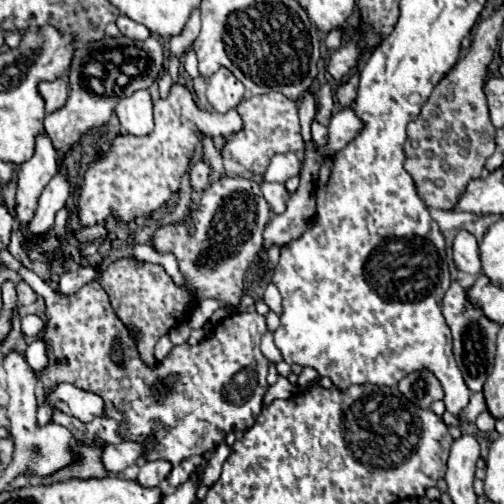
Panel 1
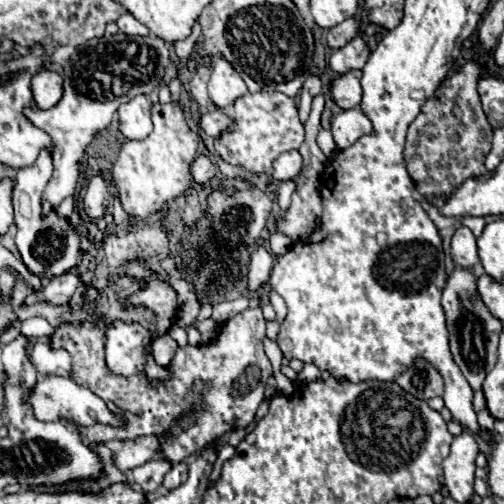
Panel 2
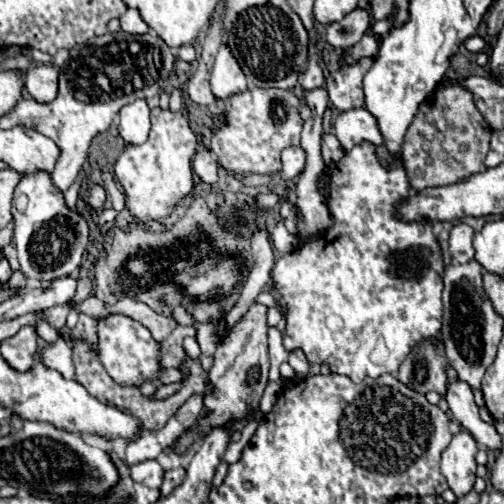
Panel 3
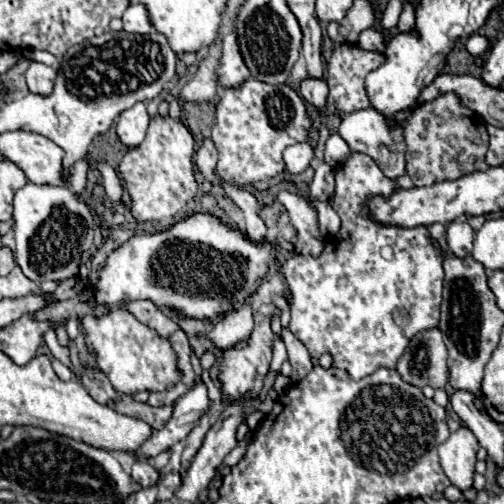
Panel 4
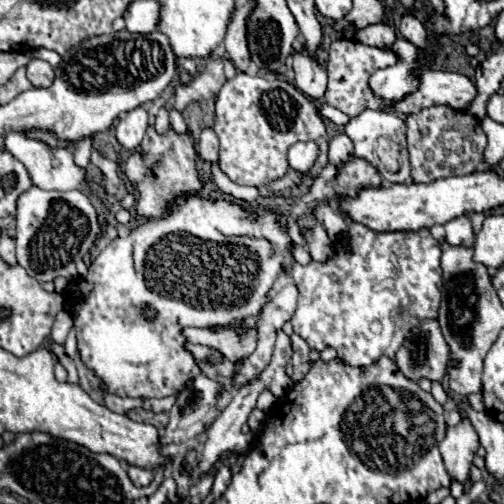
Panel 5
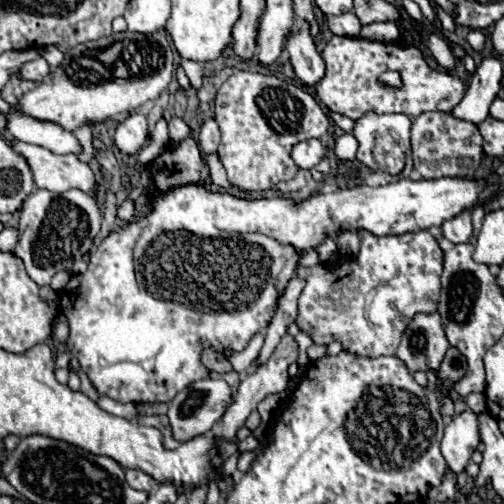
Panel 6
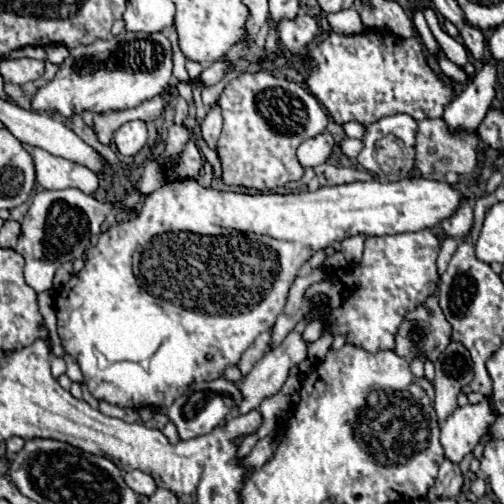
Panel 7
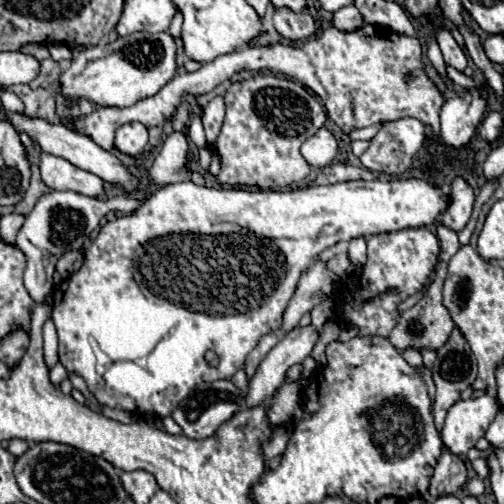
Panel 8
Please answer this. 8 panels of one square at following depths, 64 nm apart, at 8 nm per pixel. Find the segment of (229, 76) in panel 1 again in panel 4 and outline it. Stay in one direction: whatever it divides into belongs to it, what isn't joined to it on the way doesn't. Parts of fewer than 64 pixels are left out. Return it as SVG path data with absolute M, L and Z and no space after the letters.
M228 32L222 38L222 58L218 66L218 80L222 88L228 88L232 84L240 84L240 80L246 80L250 76L244 58L240 54L240 44L236 32Z

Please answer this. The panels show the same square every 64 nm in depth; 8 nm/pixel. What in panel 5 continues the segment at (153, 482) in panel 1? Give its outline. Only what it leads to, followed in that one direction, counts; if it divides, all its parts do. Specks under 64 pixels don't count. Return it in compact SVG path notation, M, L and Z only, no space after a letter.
M130 466L130 468L128 468L128 476L130 476L130 480L134 482L134 486L148 486L148 484L154 480L154 474L152 474L150 470L136 468L136 466Z

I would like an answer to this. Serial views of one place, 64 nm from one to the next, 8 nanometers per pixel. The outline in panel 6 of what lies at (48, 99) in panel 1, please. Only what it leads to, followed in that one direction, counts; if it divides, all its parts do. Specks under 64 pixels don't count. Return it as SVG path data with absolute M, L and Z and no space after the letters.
M38 58L38 60L32 60L32 62L22 64L20 78L22 80L32 80L32 82L42 82L42 80L48 78L48 72L50 72L48 62L44 58Z

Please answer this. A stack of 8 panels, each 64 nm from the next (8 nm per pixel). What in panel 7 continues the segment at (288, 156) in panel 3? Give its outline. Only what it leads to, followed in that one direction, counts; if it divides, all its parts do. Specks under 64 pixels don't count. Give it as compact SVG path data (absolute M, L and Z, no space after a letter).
M322 132L322 134L318 134L318 136L300 144L298 160L304 168L320 166L330 158L332 148L334 148L334 138L328 132Z

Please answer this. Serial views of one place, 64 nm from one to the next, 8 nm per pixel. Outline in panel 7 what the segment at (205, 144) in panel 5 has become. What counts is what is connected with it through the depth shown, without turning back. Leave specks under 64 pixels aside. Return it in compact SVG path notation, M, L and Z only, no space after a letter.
M214 104L214 106L208 110L208 114L206 114L204 122L202 122L204 140L206 140L206 144L208 144L212 150L216 148L216 140L218 140L218 136L220 136L220 130L222 130L222 112L220 112L220 106Z

